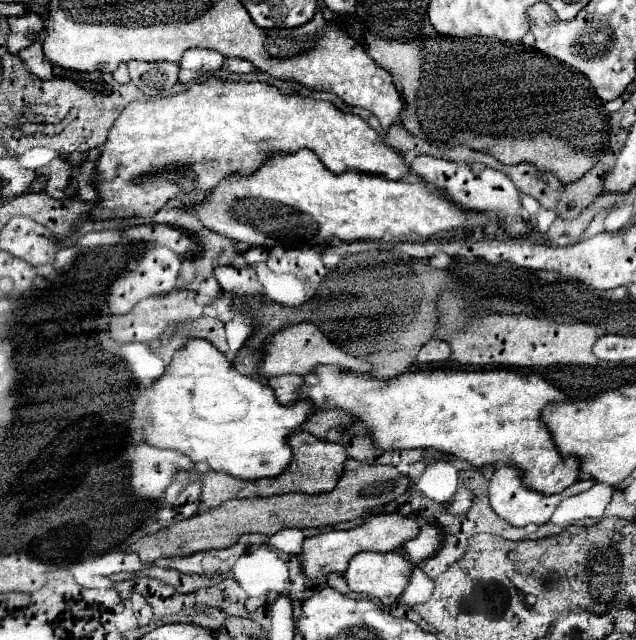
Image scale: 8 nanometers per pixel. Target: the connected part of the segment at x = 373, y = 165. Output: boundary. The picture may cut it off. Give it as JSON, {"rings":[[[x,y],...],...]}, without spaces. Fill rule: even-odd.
{"rings":[[[209,76],[203,82],[193,84],[183,94],[175,94],[161,100],[135,100],[121,112],[121,116],[109,132],[107,142],[103,144],[101,158],[97,160],[101,202],[95,206],[93,214],[95,218],[153,216],[169,200],[177,200],[179,204],[201,200],[207,190],[211,190],[221,178],[229,176],[231,172],[253,172],[263,162],[265,154],[297,152],[301,148],[313,150],[333,174],[357,170],[365,174],[387,176],[389,180],[399,180],[405,174],[409,174],[409,166],[405,164],[401,154],[383,144],[377,132],[363,118],[349,112],[341,112],[327,100],[311,100],[305,96],[301,98],[299,94],[283,94],[279,88],[265,82],[229,82],[217,76]],[[175,164],[193,166],[199,184],[195,196],[183,196],[179,188],[175,188],[169,180],[151,180],[141,186],[131,184],[131,178],[139,174],[155,172],[167,166],[173,168]]]}

